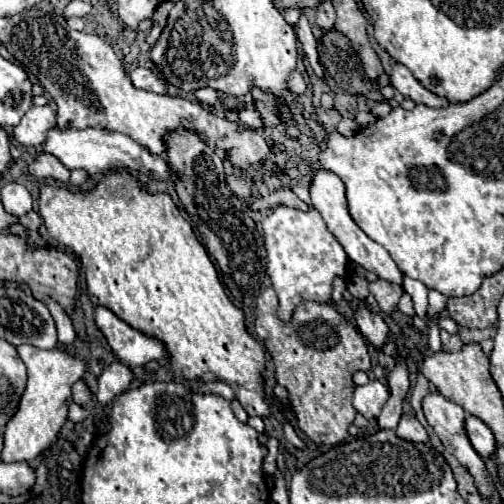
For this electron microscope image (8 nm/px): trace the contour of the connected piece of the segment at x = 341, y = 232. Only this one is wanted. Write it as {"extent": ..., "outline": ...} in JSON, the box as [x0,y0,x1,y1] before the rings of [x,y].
{"extent":[307,163,403,285],"outline":[[[307,163],[309,173],[311,173],[311,183],[309,183],[309,193],[311,193],[311,205],[321,213],[327,229],[333,233],[333,237],[341,243],[341,247],[345,249],[345,253],[349,255],[349,259],[357,265],[361,265],[367,271],[373,271],[375,275],[379,275],[381,279],[387,279],[391,283],[401,285],[403,281],[403,273],[397,269],[397,265],[393,263],[393,259],[389,257],[389,253],[375,243],[373,239],[369,239],[359,225],[351,219],[349,209],[347,209],[347,197],[345,197],[345,185],[341,181],[339,175],[335,175],[333,171],[327,171],[315,163]]]}

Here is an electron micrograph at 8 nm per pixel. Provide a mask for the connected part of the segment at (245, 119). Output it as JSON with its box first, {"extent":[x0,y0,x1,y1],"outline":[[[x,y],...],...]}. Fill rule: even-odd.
{"extent":[237,109,263,129],"outline":[[[245,109],[245,111],[239,111],[237,115],[239,115],[239,121],[241,121],[243,125],[251,127],[251,129],[261,129],[261,127],[263,127],[263,123],[261,123],[261,119],[259,119],[259,113],[257,113],[255,109]]]}

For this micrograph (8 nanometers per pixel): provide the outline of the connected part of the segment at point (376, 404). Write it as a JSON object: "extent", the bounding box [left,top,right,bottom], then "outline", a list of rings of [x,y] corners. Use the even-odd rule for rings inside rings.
{"extent":[353,381,389,419],"outline":[[[371,381],[363,387],[355,387],[353,393],[353,407],[365,417],[365,419],[375,419],[379,417],[383,405],[389,399],[389,389],[381,385],[379,381]]]}

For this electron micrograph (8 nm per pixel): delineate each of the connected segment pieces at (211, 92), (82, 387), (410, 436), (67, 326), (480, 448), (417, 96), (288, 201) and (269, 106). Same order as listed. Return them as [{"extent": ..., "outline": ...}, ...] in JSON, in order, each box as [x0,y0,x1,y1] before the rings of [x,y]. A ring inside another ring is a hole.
[{"extent":[195,87,221,105],"outline":[[[203,87],[203,89],[197,89],[195,91],[195,97],[201,101],[201,103],[209,103],[209,105],[215,105],[215,103],[221,103],[219,95],[215,89],[211,87]]]},{"extent":[71,381,91,405],"outline":[[[77,381],[77,383],[71,387],[71,391],[73,391],[73,401],[75,401],[75,403],[87,405],[87,403],[91,401],[91,395],[89,395],[89,389],[87,389],[85,381]]]},{"extent":[395,415,429,443],"outline":[[[401,415],[401,423],[395,433],[401,439],[413,441],[413,443],[429,443],[429,435],[427,435],[425,427],[413,415]]]},{"extent":[43,297,75,349],"outline":[[[50,297],[43,300],[43,303],[49,309],[52,317],[55,317],[57,321],[57,335],[59,335],[59,345],[65,347],[65,349],[73,349],[73,343],[75,343],[75,331],[73,331],[73,325],[71,321],[67,319],[67,315],[63,313],[63,309],[59,305],[55,305],[55,302]]]},{"extent":[465,415,497,457],"outline":[[[467,415],[467,419],[465,419],[465,431],[467,431],[467,437],[469,437],[473,449],[481,457],[489,457],[493,453],[493,447],[497,447],[491,429],[481,419],[477,419],[473,415]]]},{"extent":[389,65,449,107],"outline":[[[391,65],[391,77],[389,77],[389,83],[405,97],[413,99],[415,103],[423,103],[427,107],[447,107],[449,101],[443,99],[443,97],[437,97],[435,93],[427,91],[413,75],[411,71],[405,67],[405,65]]]},{"extent":[250,187,311,211],"outline":[[[281,187],[281,189],[277,189],[275,193],[256,199],[250,206],[250,209],[260,211],[272,209],[277,205],[287,205],[287,207],[293,207],[293,209],[299,209],[299,211],[309,211],[309,209],[311,209],[311,207],[309,207],[307,203],[303,203],[289,187]]]},{"extent":[251,87,280,128],"outline":[[[253,87],[251,94],[255,100],[255,109],[260,113],[265,127],[275,128],[280,123],[279,118],[275,115],[275,105],[277,105],[275,97],[257,87]]]}]

